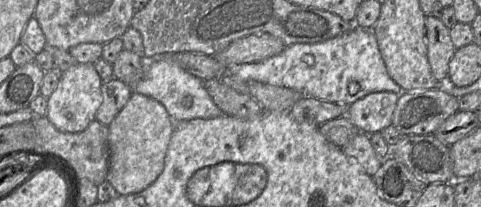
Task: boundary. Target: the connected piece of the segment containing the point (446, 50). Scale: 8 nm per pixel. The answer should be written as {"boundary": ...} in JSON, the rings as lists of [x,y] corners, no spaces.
{"boundary":[[[425,16],[427,59],[433,77],[440,84],[448,85],[449,62],[455,54],[450,29],[440,19]]]}

